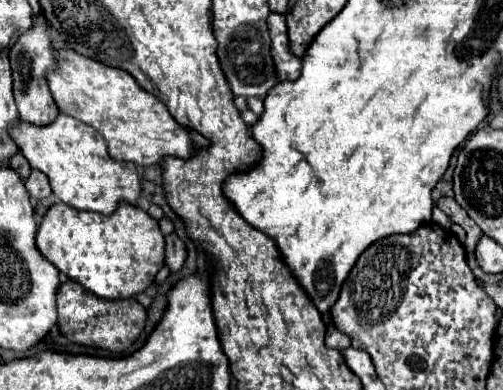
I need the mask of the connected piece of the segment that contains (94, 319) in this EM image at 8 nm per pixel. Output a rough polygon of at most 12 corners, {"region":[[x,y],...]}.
{"region":[[68,280],[58,328],[74,344],[122,352],[142,334],[134,298],[102,300]]}

